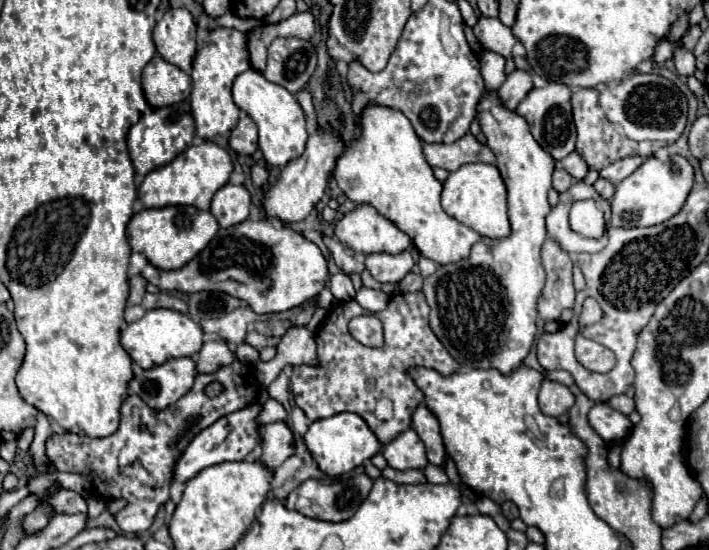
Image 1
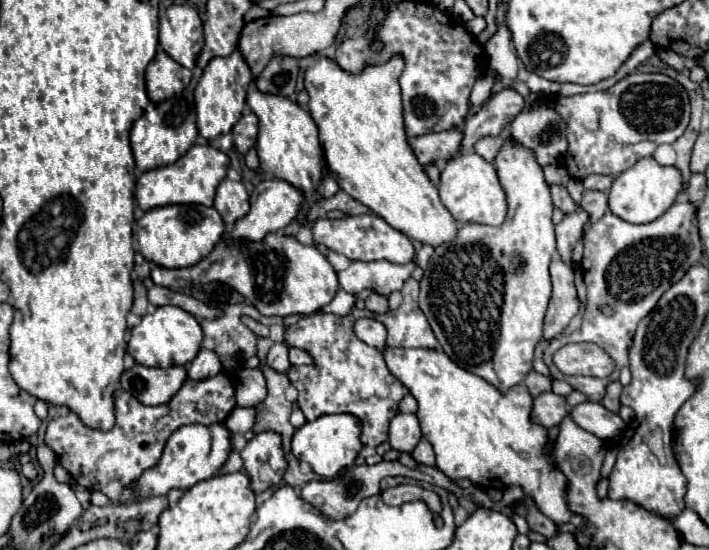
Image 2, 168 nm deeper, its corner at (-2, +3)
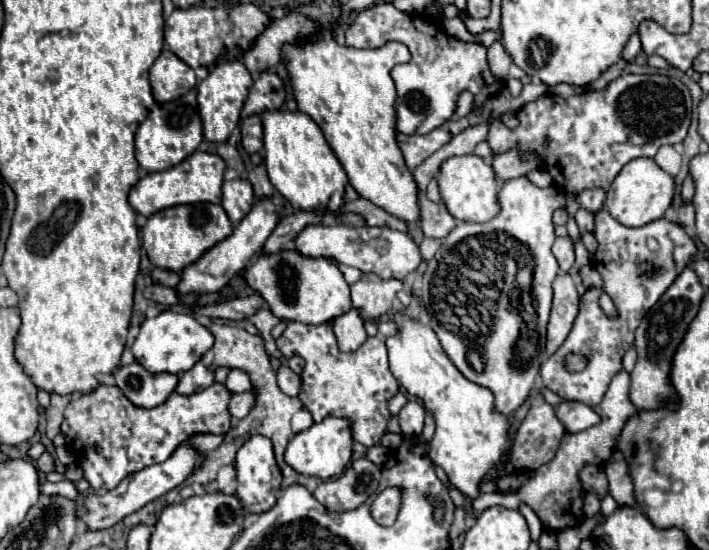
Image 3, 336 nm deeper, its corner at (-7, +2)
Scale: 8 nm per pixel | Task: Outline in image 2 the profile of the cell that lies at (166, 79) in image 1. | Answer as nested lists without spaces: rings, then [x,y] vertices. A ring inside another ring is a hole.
[[[163,49],[157,51],[155,59],[149,63],[145,71],[147,95],[153,103],[181,95],[189,81],[191,71],[185,69],[183,65],[177,65],[177,61],[173,61]]]

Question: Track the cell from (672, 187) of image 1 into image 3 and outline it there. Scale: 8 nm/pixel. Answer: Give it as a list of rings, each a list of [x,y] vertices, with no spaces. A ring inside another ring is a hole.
[[[652,158],[630,160],[614,178],[610,190],[606,192],[608,212],[624,226],[644,226],[662,218],[674,196],[674,178],[664,172]]]

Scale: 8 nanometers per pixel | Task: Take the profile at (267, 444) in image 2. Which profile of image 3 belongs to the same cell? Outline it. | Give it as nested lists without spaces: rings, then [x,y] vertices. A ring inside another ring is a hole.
[[[266,436],[248,438],[236,454],[234,468],[236,468],[236,482],[238,482],[236,498],[244,506],[246,514],[262,514],[262,512],[270,510],[276,504],[278,490],[280,490],[280,480],[282,480],[280,470],[278,470],[276,460],[274,460],[272,442]]]

